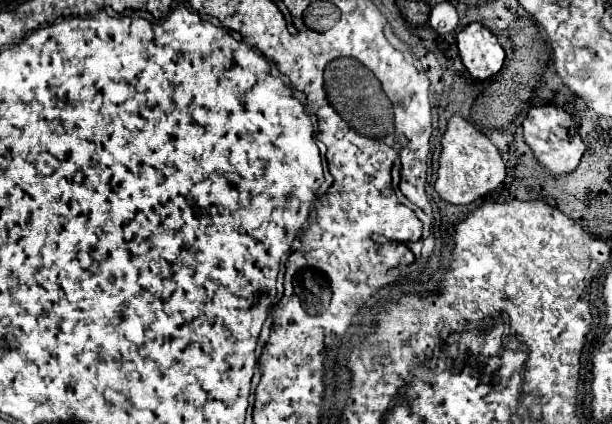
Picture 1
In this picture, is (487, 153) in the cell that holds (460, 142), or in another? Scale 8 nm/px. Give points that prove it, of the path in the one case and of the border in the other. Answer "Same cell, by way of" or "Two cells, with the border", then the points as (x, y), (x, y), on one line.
Same cell, by way of (466, 145), (483, 155)

